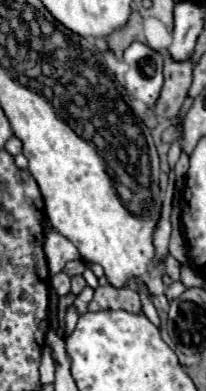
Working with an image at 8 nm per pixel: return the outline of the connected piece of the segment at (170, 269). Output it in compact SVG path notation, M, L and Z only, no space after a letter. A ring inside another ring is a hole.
M168 255L168 257L164 259L164 271L166 271L166 275L168 275L170 279L178 279L178 277L180 277L180 263L178 263L172 255Z

